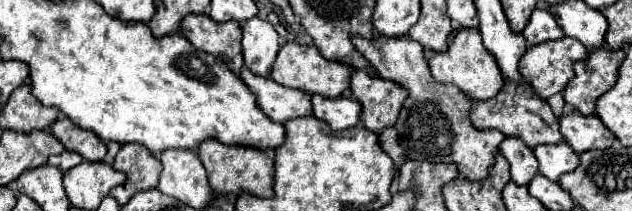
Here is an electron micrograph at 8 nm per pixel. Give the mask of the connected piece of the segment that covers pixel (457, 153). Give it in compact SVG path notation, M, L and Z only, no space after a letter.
M409 37L401 39L353 39L355 47L363 51L363 55L369 59L369 63L377 69L379 77L389 79L393 83L399 83L403 89L409 91L409 97L399 113L399 119L395 123L395 129L399 131L399 143L405 149L405 155L409 159L417 161L433 161L433 163L453 163L459 169L459 175L469 181L483 181L489 175L489 167L495 161L495 153L499 149L499 143L505 139L495 129L479 131L471 127L469 121L469 109L471 101L459 87L447 87L433 79L427 61L423 57L423 47L415 43Z

